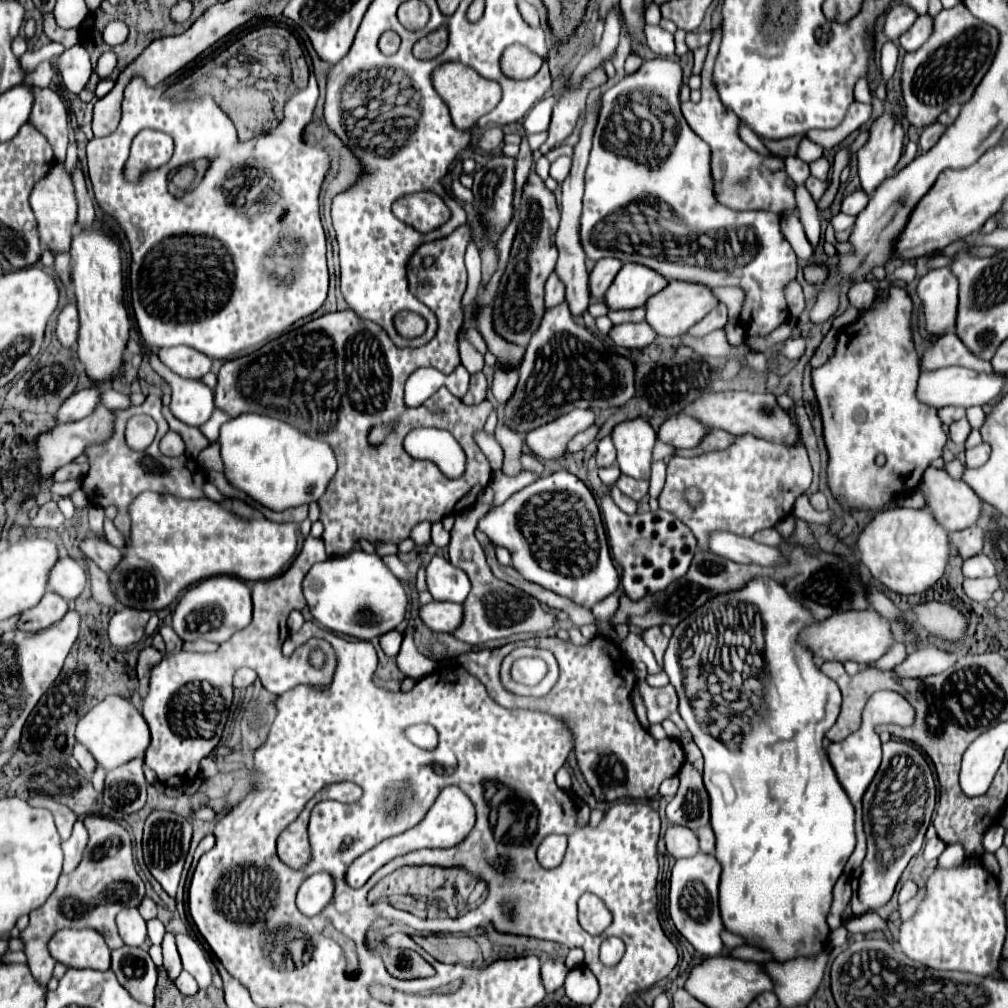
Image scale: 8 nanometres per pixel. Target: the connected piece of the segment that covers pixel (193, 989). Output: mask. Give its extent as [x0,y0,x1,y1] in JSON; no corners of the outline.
[176,972,198,996]

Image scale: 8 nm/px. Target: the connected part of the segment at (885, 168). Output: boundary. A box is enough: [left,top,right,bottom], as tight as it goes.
[858,112,904,196]

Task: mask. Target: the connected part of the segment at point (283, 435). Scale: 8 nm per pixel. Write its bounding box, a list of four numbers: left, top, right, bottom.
[218,414,336,510]

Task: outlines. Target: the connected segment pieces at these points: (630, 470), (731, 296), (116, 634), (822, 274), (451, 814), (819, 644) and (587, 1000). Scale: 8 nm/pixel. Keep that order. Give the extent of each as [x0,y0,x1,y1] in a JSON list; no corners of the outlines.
[[612,418,656,480],[712,286,746,322],[108,608,150,648],[804,264,826,284],[360,786,476,888],[802,610,896,668],[564,966,600,1004]]

